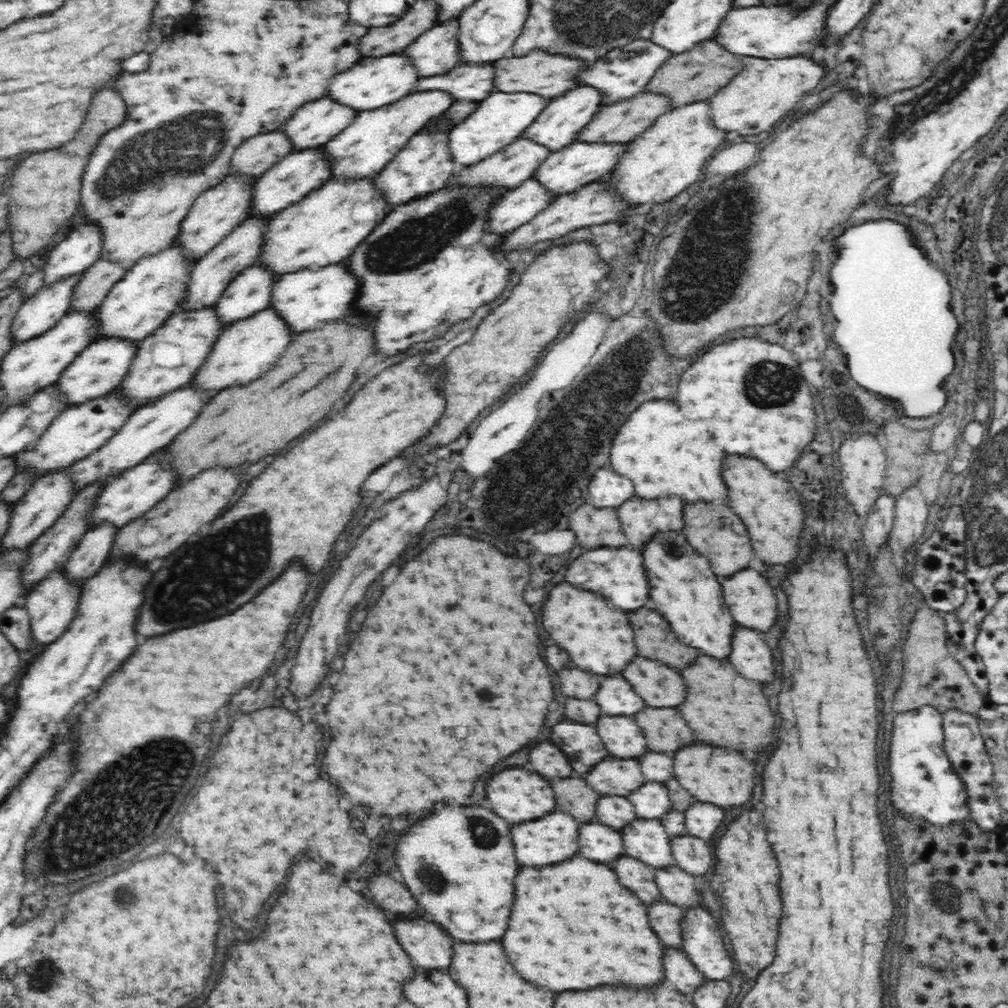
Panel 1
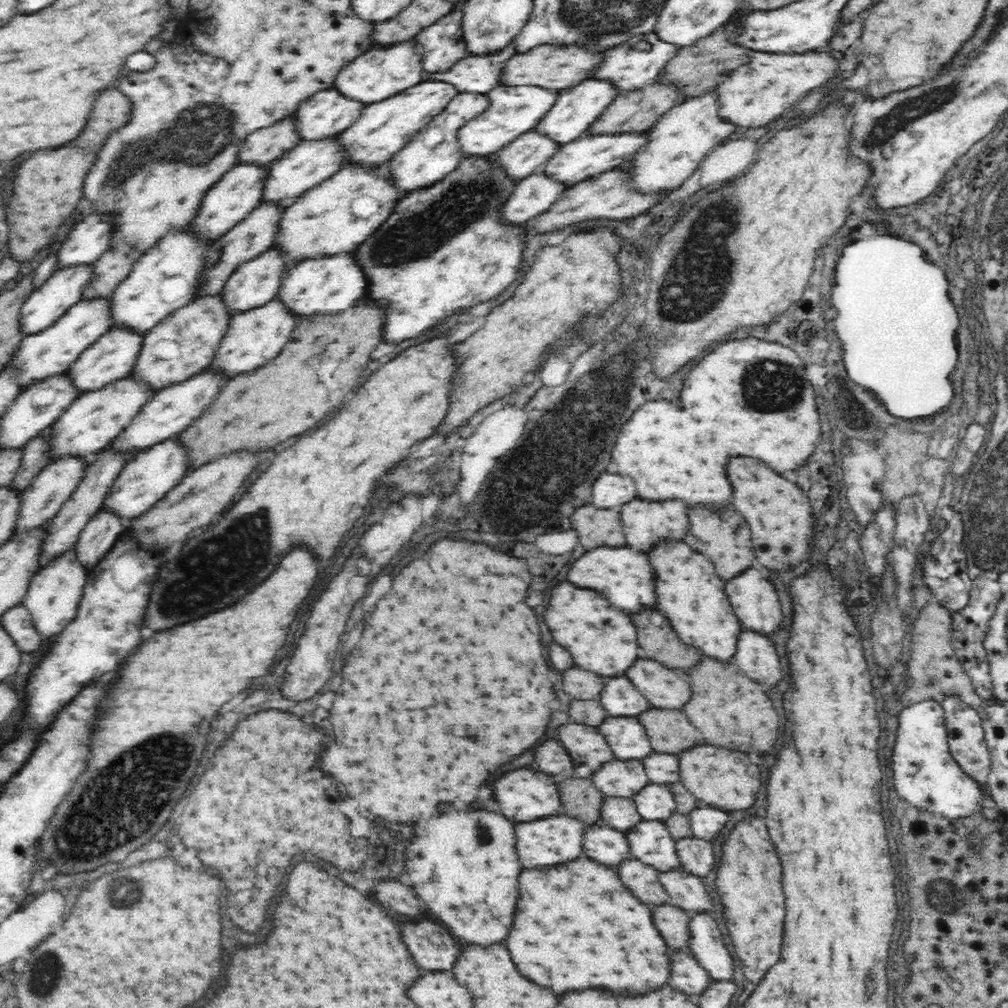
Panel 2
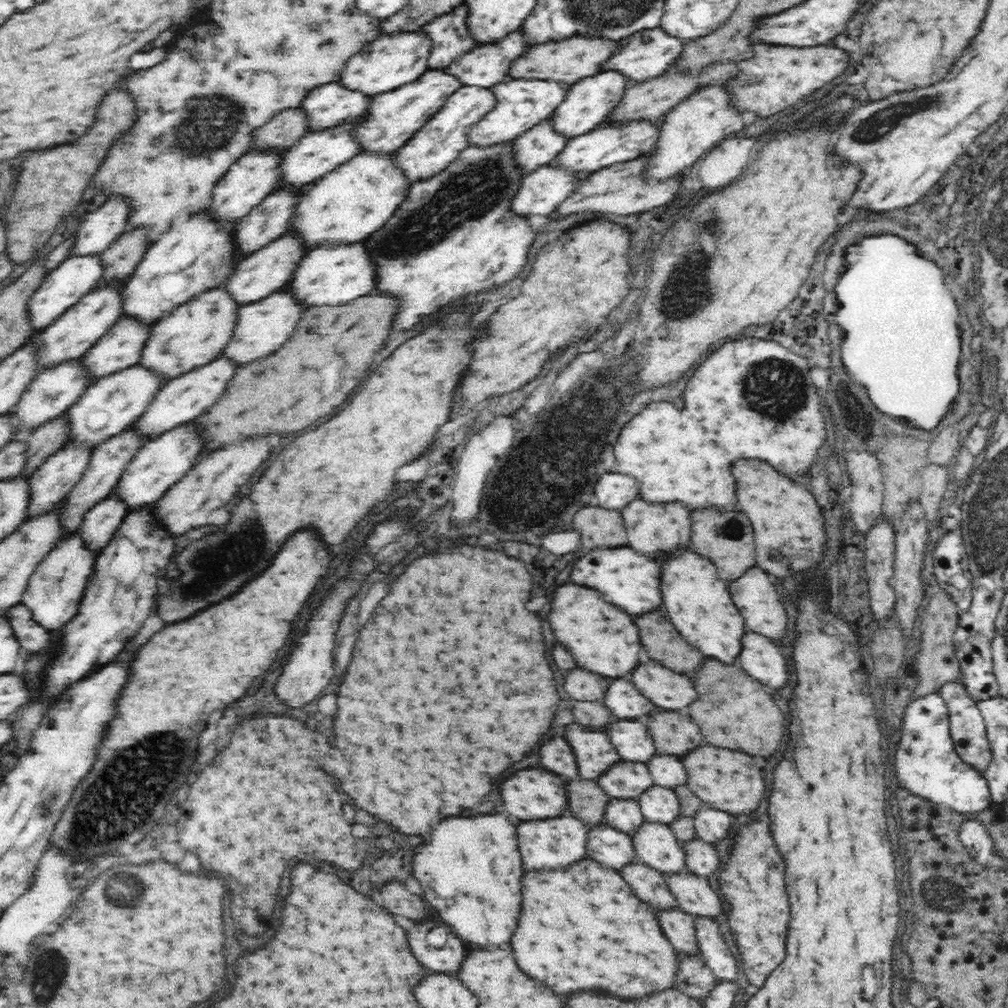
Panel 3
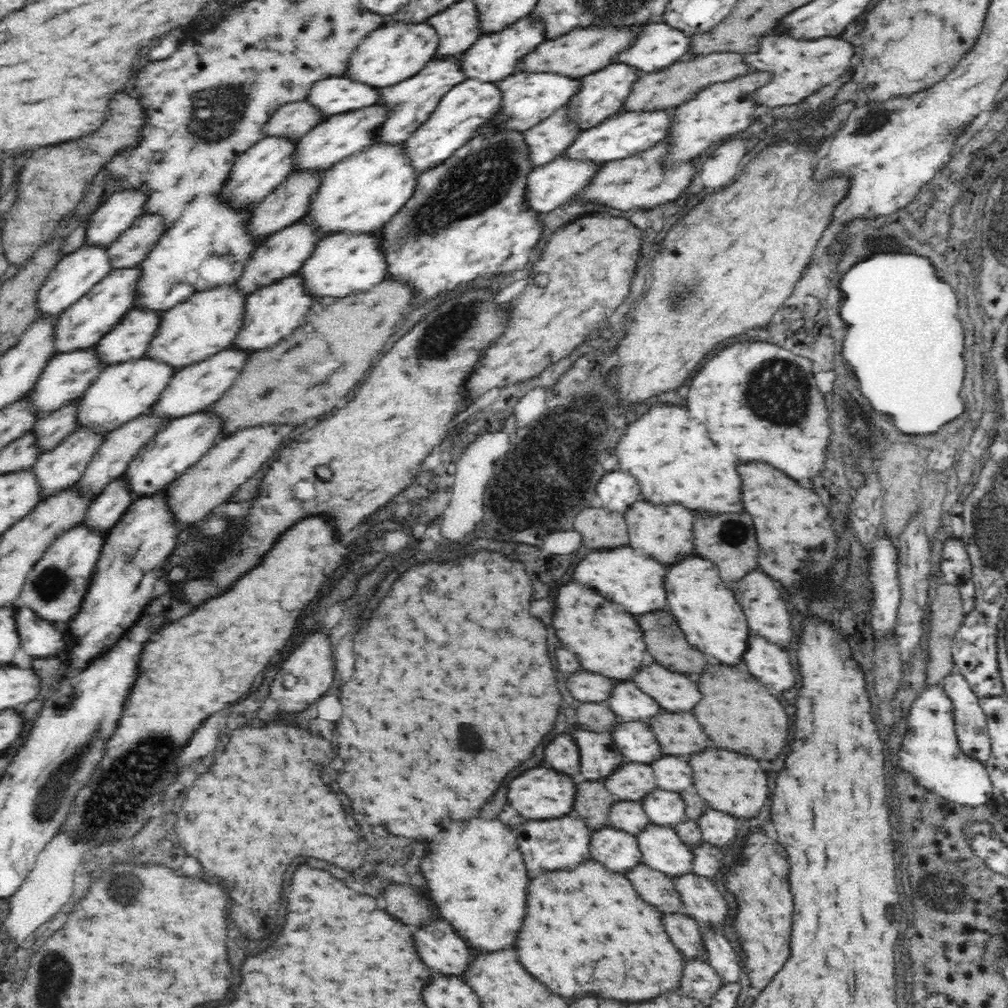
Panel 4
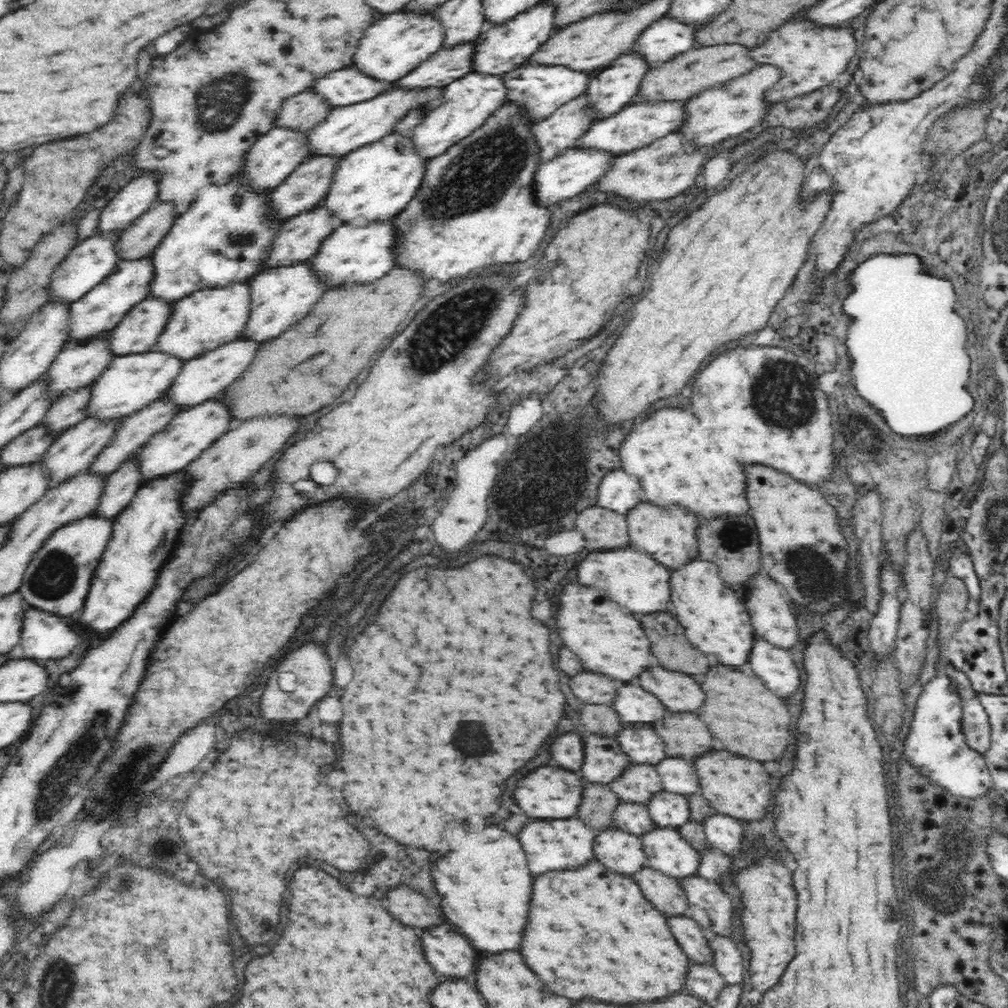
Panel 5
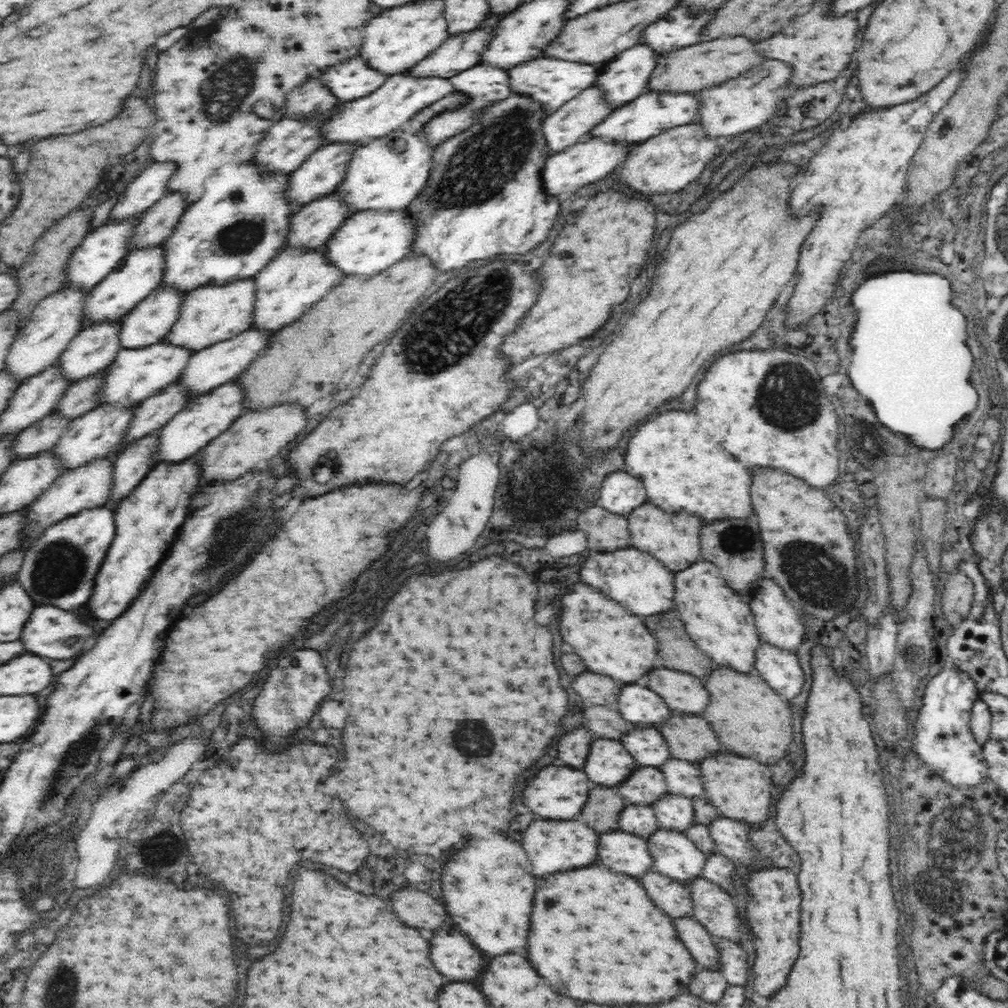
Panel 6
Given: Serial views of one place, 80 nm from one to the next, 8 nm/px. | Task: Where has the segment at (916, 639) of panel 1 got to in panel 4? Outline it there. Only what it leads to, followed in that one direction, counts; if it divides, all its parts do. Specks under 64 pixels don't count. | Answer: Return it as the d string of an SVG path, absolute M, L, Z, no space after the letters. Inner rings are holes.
M942 584L938 586L931 596L930 614L927 617L930 625L930 634L927 641L929 660L925 662L925 683L940 684L950 671L956 670L953 657L954 636L956 631L961 628L965 615L967 614L963 607L962 592L963 588L959 584Z

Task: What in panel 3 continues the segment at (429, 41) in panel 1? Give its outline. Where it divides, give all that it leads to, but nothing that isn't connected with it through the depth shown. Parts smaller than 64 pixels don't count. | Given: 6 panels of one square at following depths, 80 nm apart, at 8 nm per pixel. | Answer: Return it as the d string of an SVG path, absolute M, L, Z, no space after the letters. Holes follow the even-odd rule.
M466 2L455 6L450 12L434 17L422 28L434 40L428 68L446 68L477 44L470 29Z

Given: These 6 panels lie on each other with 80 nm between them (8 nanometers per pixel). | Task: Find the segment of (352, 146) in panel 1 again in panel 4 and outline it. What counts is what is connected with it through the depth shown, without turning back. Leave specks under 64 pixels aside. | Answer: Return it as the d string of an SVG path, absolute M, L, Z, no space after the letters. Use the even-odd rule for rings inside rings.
M450 53L443 57L430 59L423 67L412 76L404 80L381 88L380 101L390 107L390 118L384 122L384 127L379 133L379 142L385 144L406 143L421 124L426 122L429 114L436 108L439 100L446 91L460 81L466 79L466 73L462 69L462 53Z

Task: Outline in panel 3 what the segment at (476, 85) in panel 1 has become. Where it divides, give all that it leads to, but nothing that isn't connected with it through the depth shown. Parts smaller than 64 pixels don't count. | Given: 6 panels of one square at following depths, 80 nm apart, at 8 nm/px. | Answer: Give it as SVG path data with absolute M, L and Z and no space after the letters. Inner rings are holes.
M518 27L497 41L477 43L473 49L465 52L460 58L453 60L446 68L461 80L463 85L478 85L493 87L495 84L510 78L510 68L514 60L524 56L534 44L530 43L528 33L523 27Z

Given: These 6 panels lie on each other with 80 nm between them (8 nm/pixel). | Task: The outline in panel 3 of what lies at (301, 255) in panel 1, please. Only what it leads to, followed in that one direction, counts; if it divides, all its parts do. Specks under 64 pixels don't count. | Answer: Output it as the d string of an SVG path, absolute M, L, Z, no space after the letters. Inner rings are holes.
M399 150L390 153L360 152L333 172L321 176L314 182L301 199L297 215L290 224L290 231L300 233L308 245L308 250L319 244L353 243L367 239L373 232L382 228L394 212L408 199L412 181L399 165Z

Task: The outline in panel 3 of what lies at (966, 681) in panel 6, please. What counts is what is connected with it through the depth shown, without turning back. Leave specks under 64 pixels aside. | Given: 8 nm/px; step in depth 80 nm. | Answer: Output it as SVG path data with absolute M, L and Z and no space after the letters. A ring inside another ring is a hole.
M936 692L912 701L903 714L902 735L897 743L898 782L908 791L934 803L942 803L958 812L976 812L992 803L990 787L983 772L966 764L958 755L950 732L948 705Z

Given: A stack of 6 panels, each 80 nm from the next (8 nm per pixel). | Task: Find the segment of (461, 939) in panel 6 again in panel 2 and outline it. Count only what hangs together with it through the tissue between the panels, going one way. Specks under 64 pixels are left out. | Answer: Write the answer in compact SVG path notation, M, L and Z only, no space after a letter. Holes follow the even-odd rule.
M420 922L420 924L410 924L402 926L404 942L408 950L412 952L414 960L418 966L426 970L452 970L458 956L460 956L460 946L456 938L452 938L440 924L433 922ZM440 928L440 938L444 940L442 944L432 944L430 936Z

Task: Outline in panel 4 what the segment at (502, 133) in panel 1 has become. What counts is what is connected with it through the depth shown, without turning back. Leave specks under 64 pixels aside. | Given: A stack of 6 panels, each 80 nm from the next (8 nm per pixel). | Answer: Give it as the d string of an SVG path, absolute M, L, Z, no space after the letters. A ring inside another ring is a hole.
M516 71L497 84L502 89L502 108L486 126L478 130L477 134L490 132L492 127L494 129L510 127L510 129L520 129L524 133L526 129L532 128L554 114L557 108L568 104L580 92L582 77L571 77L566 73L554 71Z

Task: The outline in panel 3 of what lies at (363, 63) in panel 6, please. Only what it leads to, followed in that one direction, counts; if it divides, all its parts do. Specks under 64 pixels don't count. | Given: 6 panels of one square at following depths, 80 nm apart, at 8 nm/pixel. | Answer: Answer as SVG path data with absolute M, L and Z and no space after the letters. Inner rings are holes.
M330 81L314 87L301 104L310 117L310 132L364 115L372 95L346 87L342 81Z

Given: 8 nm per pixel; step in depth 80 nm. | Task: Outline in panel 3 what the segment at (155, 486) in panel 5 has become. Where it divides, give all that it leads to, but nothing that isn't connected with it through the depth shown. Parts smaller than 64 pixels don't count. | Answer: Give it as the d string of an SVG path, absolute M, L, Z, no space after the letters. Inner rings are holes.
M154 505L131 509L99 550L94 576L89 576L90 584L87 584L78 615L62 626L61 636L64 639L55 648L56 660L48 666L48 672L44 672L45 680L48 680L41 695L44 703L52 700L70 683L114 660L148 618L154 606L156 580L166 572L166 564L174 552L174 538L168 530L164 532L166 526L158 522Z

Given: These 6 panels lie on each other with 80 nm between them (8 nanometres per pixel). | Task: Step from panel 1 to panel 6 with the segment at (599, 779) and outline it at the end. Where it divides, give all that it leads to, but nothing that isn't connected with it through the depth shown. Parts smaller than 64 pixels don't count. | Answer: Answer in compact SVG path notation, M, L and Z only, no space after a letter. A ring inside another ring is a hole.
M638 768L638 772L634 772L634 776L618 790L634 805L651 805L668 794L664 774L658 768Z

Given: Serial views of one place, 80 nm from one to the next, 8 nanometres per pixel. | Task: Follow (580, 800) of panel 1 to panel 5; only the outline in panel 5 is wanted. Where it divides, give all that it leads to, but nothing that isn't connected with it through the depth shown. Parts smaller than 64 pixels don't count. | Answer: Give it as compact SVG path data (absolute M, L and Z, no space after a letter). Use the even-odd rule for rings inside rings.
M586 786L578 818L590 826L610 826L612 812L620 804L618 796L608 786ZM598 820L598 824L596 824Z

